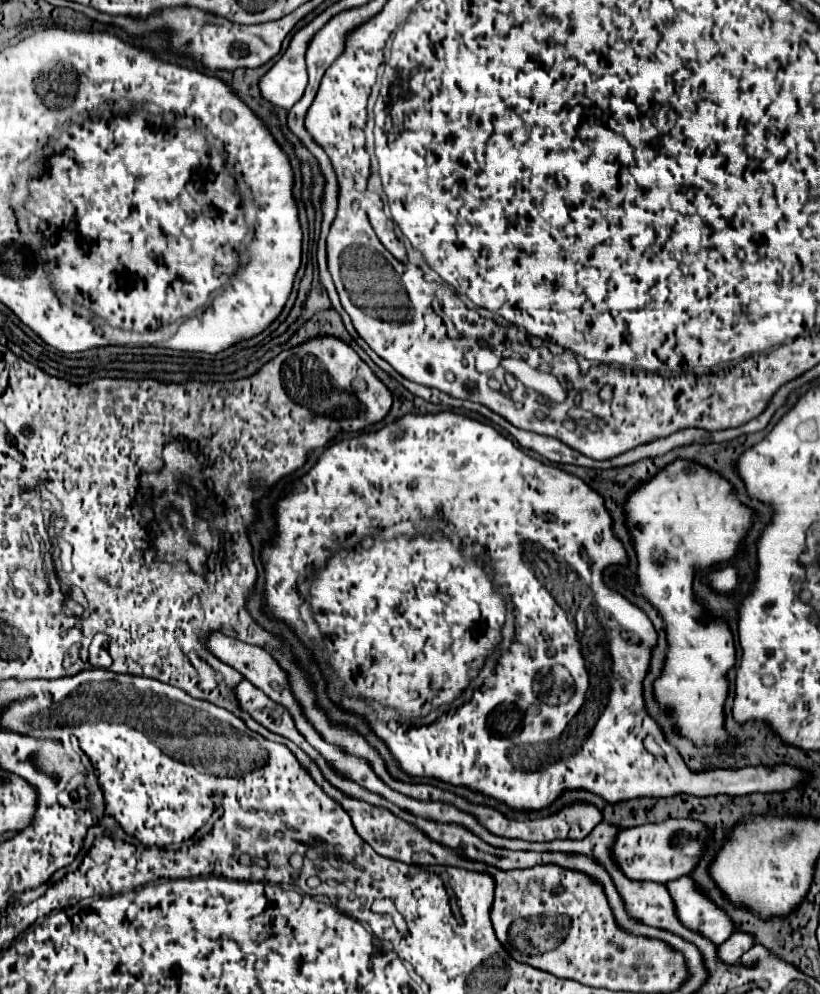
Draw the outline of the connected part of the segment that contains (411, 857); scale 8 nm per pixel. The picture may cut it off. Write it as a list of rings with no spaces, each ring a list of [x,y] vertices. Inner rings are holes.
[[[333,790],[331,794],[337,804],[341,804],[341,808],[351,816],[351,822],[357,830],[357,834],[381,856],[385,858],[393,858],[393,860],[399,860],[399,862],[405,862],[405,864],[439,864],[439,866],[455,866],[455,868],[475,868],[477,872],[481,870],[487,870],[483,862],[469,862],[469,860],[463,860],[459,858],[457,854],[453,854],[449,848],[441,846],[441,844],[435,844],[433,840],[429,840],[423,832],[419,832],[413,824],[407,824],[405,820],[393,816],[389,810],[385,808],[377,808],[377,806],[371,806],[367,802],[361,802],[361,800],[353,800],[353,798],[347,798],[345,794],[341,794],[339,790]],[[425,852],[425,854],[431,854],[433,860],[419,860],[419,854]]]

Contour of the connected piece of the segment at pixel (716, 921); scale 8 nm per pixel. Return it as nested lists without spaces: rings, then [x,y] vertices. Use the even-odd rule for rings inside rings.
[[[689,876],[665,882],[665,888],[669,888],[669,894],[673,896],[677,918],[689,930],[699,932],[717,946],[723,944],[735,932],[735,926],[729,916],[719,910],[705,894],[701,894],[693,886],[693,880]]]

